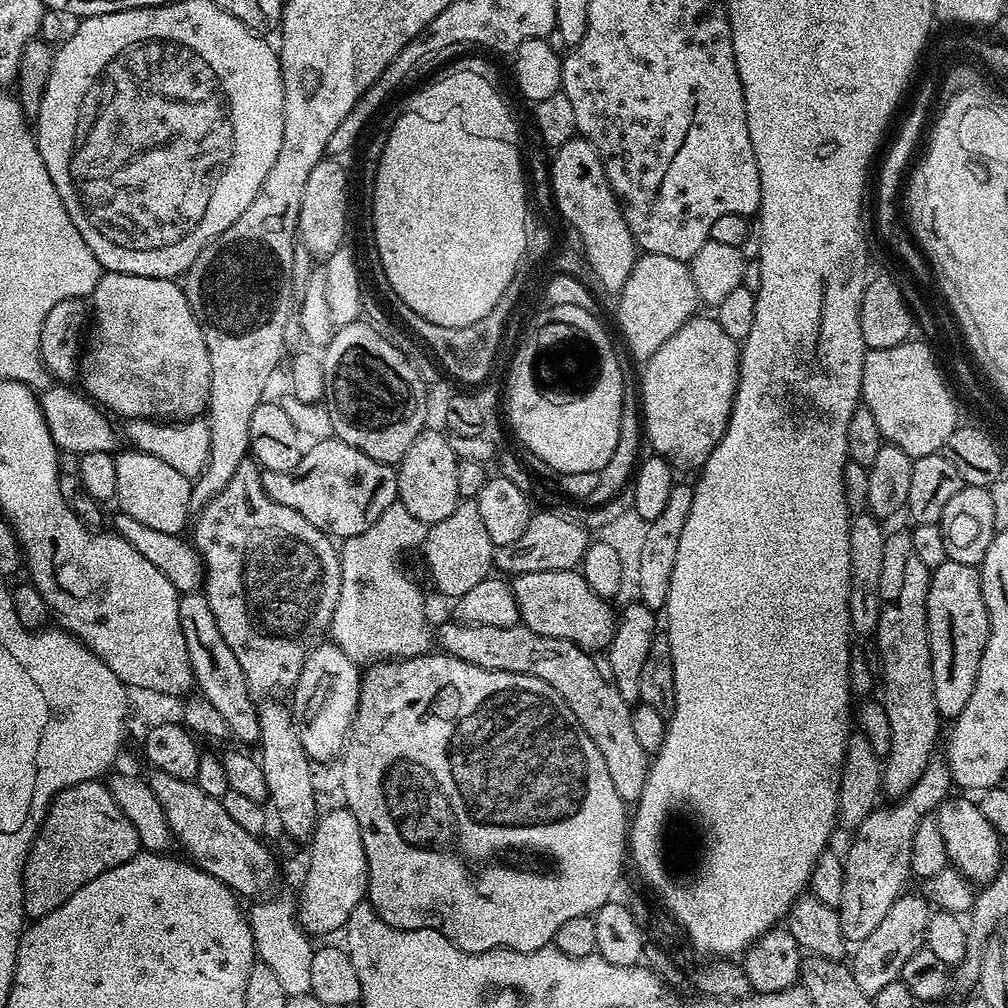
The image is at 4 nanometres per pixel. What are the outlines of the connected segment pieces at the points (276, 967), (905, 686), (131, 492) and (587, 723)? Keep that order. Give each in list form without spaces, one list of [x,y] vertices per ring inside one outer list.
[[[288,896],[260,898],[247,913],[248,925],[252,931],[252,941],[256,947],[256,959],[270,966],[270,971],[278,978],[285,996],[306,996],[310,993],[310,958],[314,951],[309,933],[300,926],[297,905]]]
[[[905,530],[905,532],[892,532],[889,531],[884,538],[884,553],[882,554],[882,582],[880,583],[880,617],[878,618],[878,626],[874,633],[874,641],[880,647],[880,664],[878,660],[878,668],[884,671],[884,680],[882,676],[882,688],[884,684],[884,698],[882,697],[882,705],[886,712],[886,718],[889,719],[890,724],[890,738],[892,739],[892,745],[888,755],[885,757],[883,763],[882,772],[882,784],[881,789],[886,795],[890,795],[890,798],[899,798],[908,793],[914,784],[921,777],[923,770],[928,764],[931,763],[934,753],[932,751],[936,748],[936,743],[941,743],[942,734],[940,738],[940,723],[942,723],[942,717],[938,706],[936,705],[936,698],[934,696],[934,670],[932,669],[932,655],[930,654],[930,638],[928,637],[928,587],[932,581],[930,570],[923,562],[918,559],[918,554],[914,551],[914,542],[912,541],[911,531]]]
[[[121,451],[116,456],[118,490],[115,503],[119,511],[130,514],[130,518],[138,518],[138,522],[151,526],[153,530],[162,530],[166,534],[183,533],[183,528],[187,524],[189,527],[190,524],[190,494],[193,481],[178,474],[178,470],[162,462],[162,458],[154,458],[154,454],[127,451]]]
[[[451,623],[435,629],[434,640],[438,648],[440,644],[441,653],[456,656],[462,662],[470,662],[486,670],[533,676],[554,686],[554,690],[562,694],[566,706],[570,706],[584,733],[591,738],[594,746],[598,746],[602,762],[606,762],[610,782],[614,782],[614,790],[618,790],[625,802],[640,799],[646,786],[650,754],[642,750],[642,745],[638,743],[634,734],[632,708],[626,698],[618,694],[618,686],[608,673],[607,663],[600,661],[599,664],[597,657],[587,648],[579,648],[574,642],[566,642],[562,638],[546,638],[542,634],[534,634],[534,630],[522,623],[514,626]]]

